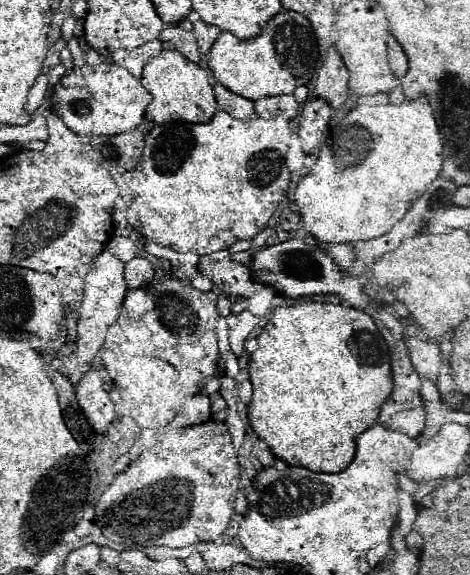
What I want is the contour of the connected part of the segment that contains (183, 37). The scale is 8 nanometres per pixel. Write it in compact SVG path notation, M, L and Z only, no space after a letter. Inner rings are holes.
M170 24L170 26L164 28L164 32L158 36L158 40L160 40L162 44L164 44L166 40L174 42L174 46L178 46L180 50L187 50L188 60L194 62L194 64L200 62L200 50L198 50L197 39L193 32L180 30L180 28L176 28L174 24Z

